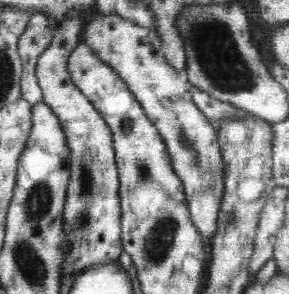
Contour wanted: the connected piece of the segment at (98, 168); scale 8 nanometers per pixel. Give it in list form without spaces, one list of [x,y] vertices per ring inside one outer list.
[[[79,17],[63,21],[51,44],[41,53],[35,76],[41,87],[43,103],[47,103],[61,121],[69,145],[69,182],[63,206],[63,231],[69,241],[69,254],[61,262],[61,278],[89,266],[116,264],[123,253],[121,246],[121,203],[119,203],[119,171],[117,170],[113,133],[89,97],[73,83],[67,60],[81,43],[85,28]]]

